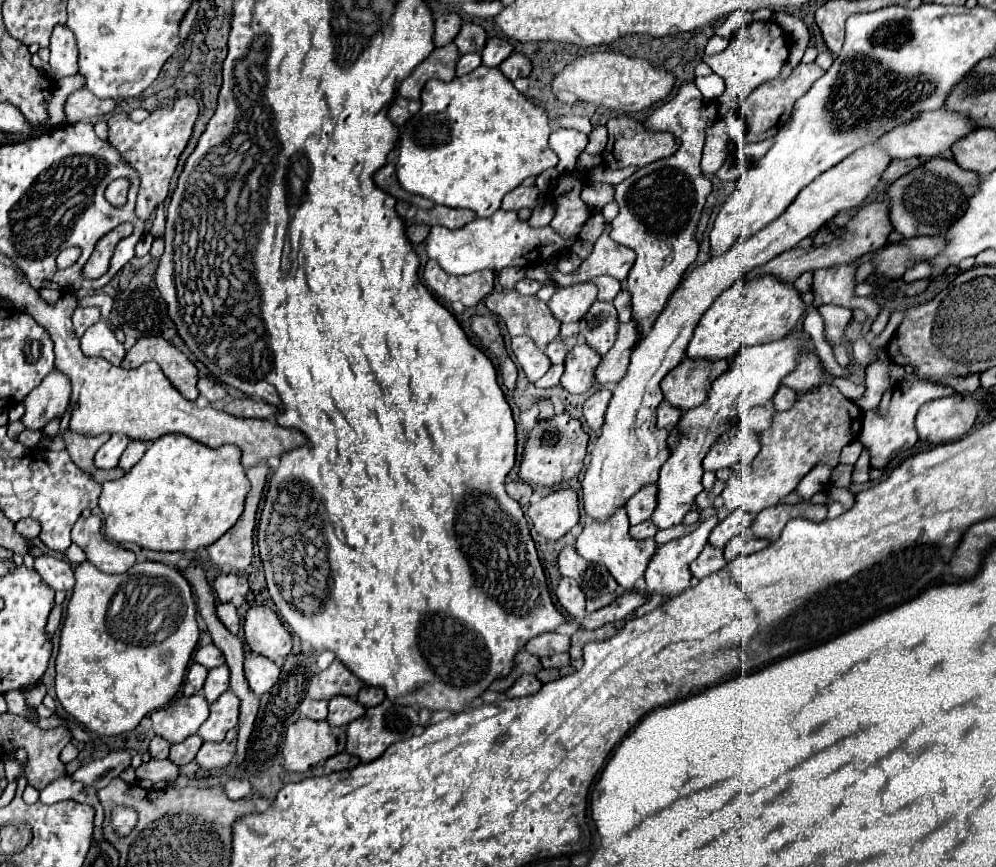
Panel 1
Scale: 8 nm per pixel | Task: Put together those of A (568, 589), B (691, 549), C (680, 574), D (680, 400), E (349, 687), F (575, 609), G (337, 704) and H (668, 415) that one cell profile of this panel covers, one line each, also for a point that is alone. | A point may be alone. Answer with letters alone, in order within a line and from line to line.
A F
B C
D
E
G
H

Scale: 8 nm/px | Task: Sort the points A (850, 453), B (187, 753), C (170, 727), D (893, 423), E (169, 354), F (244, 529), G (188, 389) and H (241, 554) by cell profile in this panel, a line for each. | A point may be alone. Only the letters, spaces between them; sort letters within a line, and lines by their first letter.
A
B
C
D
E G
F H

